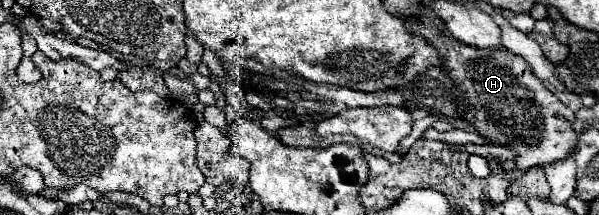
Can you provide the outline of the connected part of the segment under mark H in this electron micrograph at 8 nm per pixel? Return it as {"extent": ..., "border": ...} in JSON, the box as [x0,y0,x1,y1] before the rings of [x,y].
{"extent":[412,25,578,169],"border":[[[414,25],[412,31],[426,37],[428,43],[440,51],[450,77],[464,95],[466,119],[488,141],[514,149],[518,169],[530,169],[536,165],[544,167],[568,157],[578,139],[578,135],[572,131],[574,111],[562,105],[558,97],[544,87],[544,83],[530,71],[530,65],[522,57],[510,53],[506,47],[470,47],[452,37],[446,39],[446,35],[438,33],[438,29]]]}

